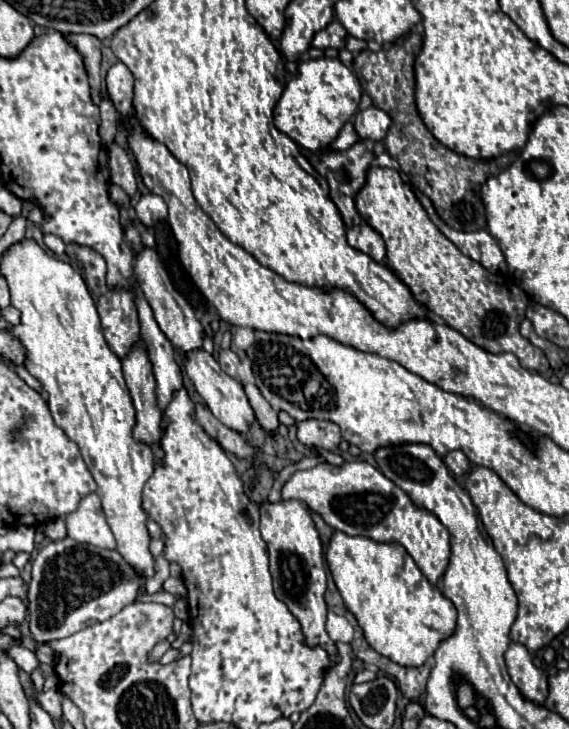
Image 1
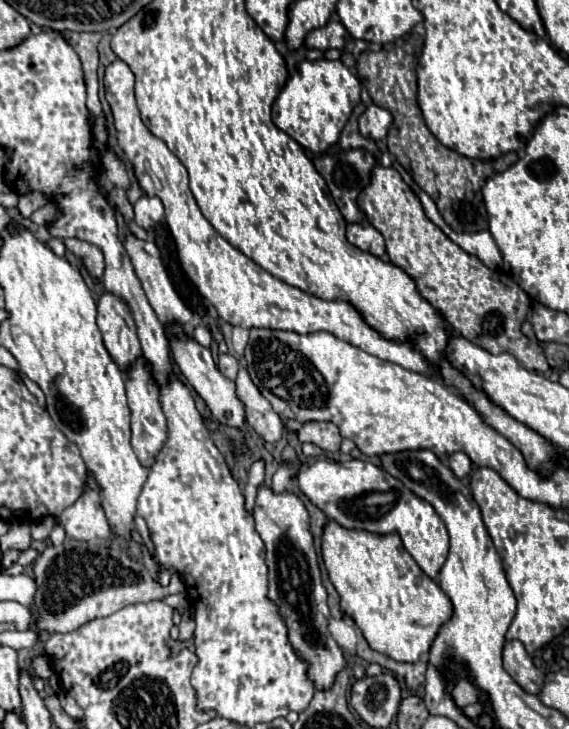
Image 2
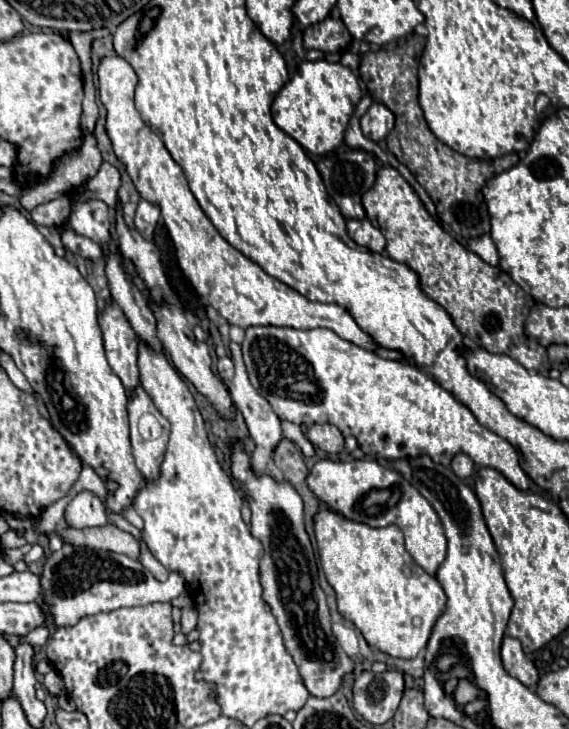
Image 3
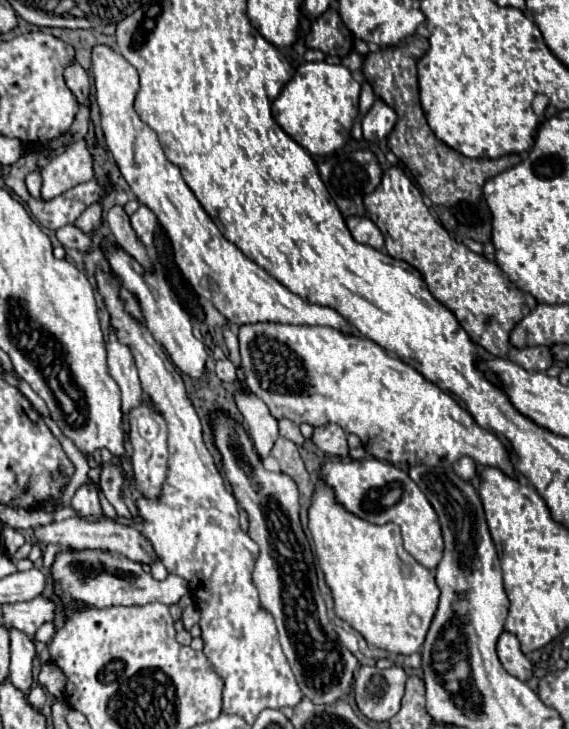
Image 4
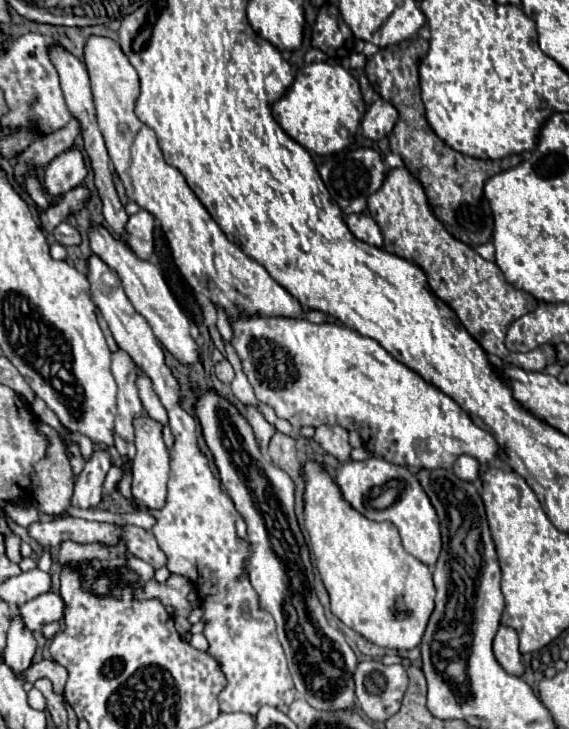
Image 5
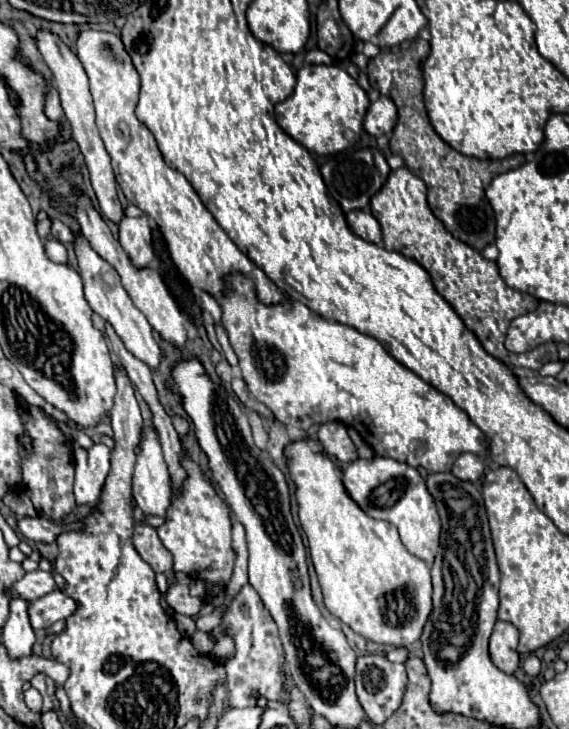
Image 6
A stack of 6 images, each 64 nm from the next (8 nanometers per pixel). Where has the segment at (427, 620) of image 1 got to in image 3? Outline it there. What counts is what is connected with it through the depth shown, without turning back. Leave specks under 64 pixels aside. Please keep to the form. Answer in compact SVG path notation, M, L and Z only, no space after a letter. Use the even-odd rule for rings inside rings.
M320 504L314 516L314 534L320 564L336 592L342 618L352 622L370 646L394 658L416 658L428 642L440 608L444 608L444 590L406 552L402 530L394 524L372 528Z

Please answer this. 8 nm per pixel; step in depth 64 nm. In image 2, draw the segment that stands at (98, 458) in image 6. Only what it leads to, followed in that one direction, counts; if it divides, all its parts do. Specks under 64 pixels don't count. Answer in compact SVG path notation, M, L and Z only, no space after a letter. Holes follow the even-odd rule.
M84 490L82 496L62 510L60 524L66 534L76 540L108 540L110 526L104 516L100 496L94 490Z

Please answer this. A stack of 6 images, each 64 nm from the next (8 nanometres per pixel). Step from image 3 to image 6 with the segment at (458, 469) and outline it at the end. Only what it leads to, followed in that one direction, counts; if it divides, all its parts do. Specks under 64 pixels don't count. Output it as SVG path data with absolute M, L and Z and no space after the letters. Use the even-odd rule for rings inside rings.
M462 454L454 466L452 466L452 474L458 480L466 480L466 482L476 482L482 478L484 474L484 462L480 460L480 456L476 454Z

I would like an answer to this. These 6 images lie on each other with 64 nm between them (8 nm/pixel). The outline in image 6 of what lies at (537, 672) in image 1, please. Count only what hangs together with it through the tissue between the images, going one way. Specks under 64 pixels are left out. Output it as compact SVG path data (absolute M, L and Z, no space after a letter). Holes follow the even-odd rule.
M496 620L490 636L490 660L494 662L494 666L506 674L514 674L514 670L520 666L516 646L518 646L518 628L512 622Z

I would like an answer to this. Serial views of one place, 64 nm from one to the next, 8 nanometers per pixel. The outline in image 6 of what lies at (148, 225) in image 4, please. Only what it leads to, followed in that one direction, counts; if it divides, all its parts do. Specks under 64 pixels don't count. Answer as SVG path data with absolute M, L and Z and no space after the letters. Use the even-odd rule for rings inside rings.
M124 216L120 220L118 242L136 268L146 268L152 262L154 250L152 250L152 236L146 216L142 218Z

